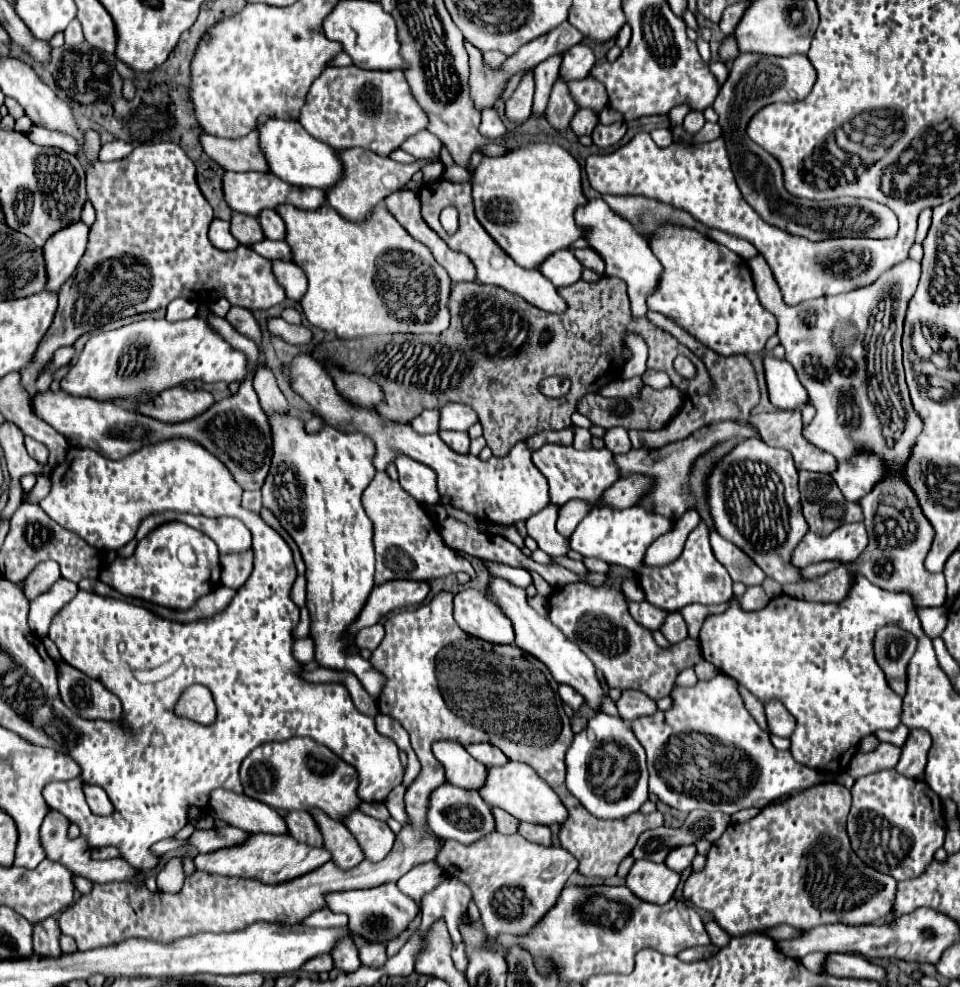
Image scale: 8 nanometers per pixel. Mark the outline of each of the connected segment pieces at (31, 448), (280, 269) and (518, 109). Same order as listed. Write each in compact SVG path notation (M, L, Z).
M26 437L26 449L28 449L28 455L32 457L32 459L36 459L38 463L46 463L48 461L48 447L46 445L42 445L40 441L36 441L36 439L32 439L32 437Z
M274 261L274 273L278 281L284 285L288 299L300 301L308 289L308 279L300 267L286 261Z
M527 72L520 81L514 95L506 101L506 117L510 123L522 125L532 115L532 99L534 99L534 72Z

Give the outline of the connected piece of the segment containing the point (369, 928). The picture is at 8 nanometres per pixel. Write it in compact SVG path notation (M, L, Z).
M384 883L380 887L364 889L364 891L332 893L332 895L326 895L326 903L328 903L328 909L332 909L336 913L346 913L350 917L348 927L372 943L376 943L376 941L388 943L390 939L398 937L408 927L408 923L418 915L416 903L410 897L406 897L396 887L396 883Z

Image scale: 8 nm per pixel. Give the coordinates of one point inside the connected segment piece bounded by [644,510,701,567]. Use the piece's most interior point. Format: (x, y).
(668, 547)

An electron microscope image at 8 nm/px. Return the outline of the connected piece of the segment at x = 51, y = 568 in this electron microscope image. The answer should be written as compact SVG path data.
M44 561L38 563L38 567L28 575L26 579L26 587L24 587L24 595L28 599L34 599L36 595L48 591L58 579L60 579L60 567L56 561Z

